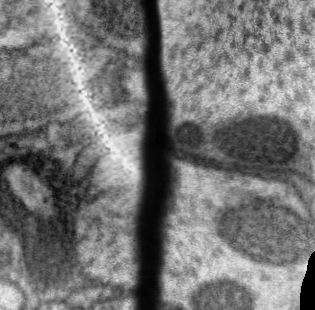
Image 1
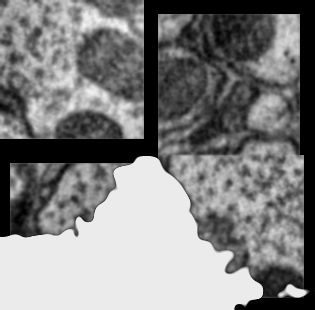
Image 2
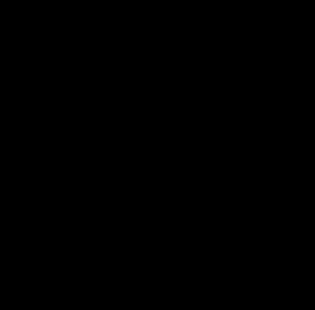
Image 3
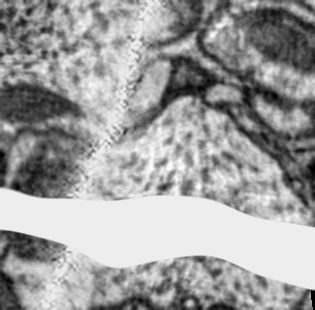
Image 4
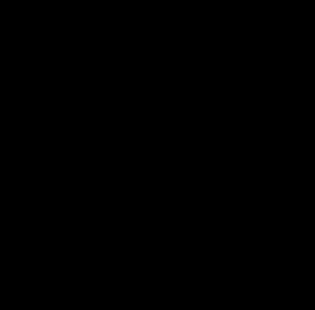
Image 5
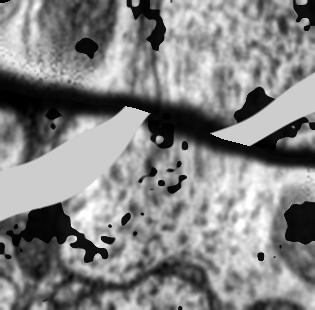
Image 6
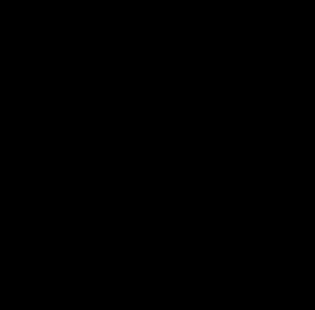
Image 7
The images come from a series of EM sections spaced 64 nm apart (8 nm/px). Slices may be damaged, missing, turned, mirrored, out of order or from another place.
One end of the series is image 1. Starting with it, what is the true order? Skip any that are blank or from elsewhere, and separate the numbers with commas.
1, 6, 2, 4

